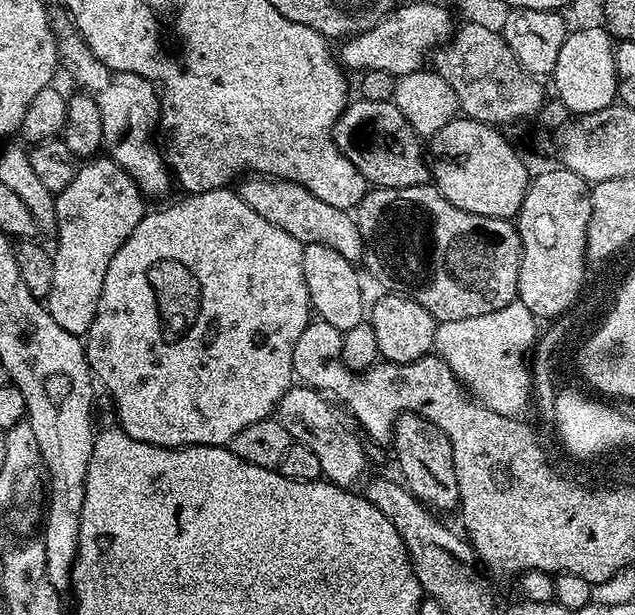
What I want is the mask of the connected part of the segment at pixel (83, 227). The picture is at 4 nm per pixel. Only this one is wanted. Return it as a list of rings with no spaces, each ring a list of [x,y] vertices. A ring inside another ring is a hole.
[[[106,154],[85,161],[68,186],[55,195],[54,202],[54,228],[58,232],[58,245],[52,248],[54,287],[60,292],[62,288],[66,296],[90,297],[87,300],[50,298],[44,306],[48,314],[52,314],[56,326],[64,326],[73,336],[85,337],[96,318],[100,290],[104,290],[104,274],[108,274],[116,250],[124,246],[132,230],[136,230],[146,215],[148,205],[141,190],[134,185],[134,179]]]

